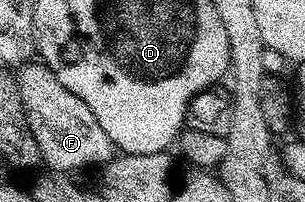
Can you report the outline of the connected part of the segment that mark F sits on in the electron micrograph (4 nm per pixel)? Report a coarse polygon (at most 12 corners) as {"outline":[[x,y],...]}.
{"outline":[[45,63],[16,76],[46,169],[115,158],[112,139]]}

